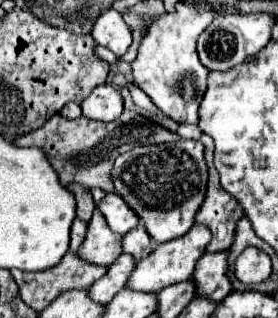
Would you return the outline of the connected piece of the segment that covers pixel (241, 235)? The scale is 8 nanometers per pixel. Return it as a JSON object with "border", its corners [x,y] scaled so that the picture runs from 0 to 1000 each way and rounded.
{"border":[[[871,686],[856,698],[856,717],[849,717],[842,767],[827,774],[827,811],[849,818],[863,805],[863,792],[878,792],[878,780],[892,780],[892,774],[921,774],[928,780],[928,767],[935,767],[935,755],[914,742],[914,723],[906,723],[892,686]]]}

